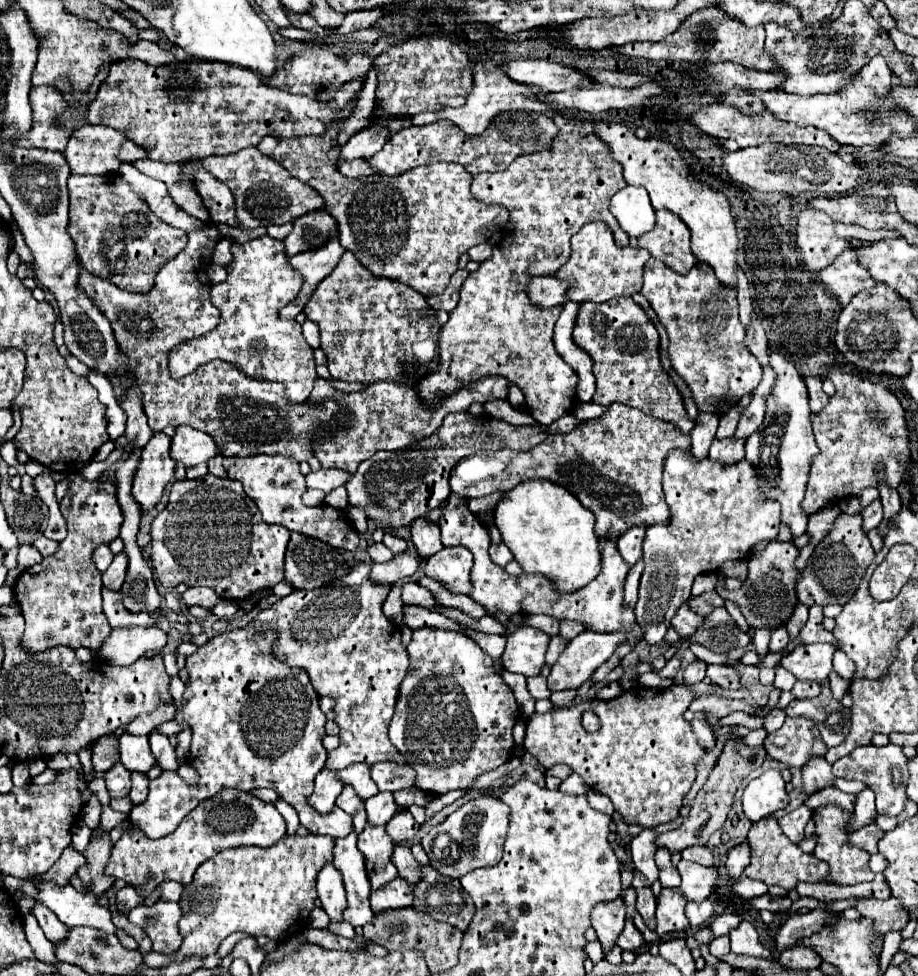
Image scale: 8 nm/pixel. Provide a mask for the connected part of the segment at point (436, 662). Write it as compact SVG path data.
M442 628L414 630L412 642L408 644L408 654L410 668L400 686L396 712L390 722L390 740L416 770L416 786L434 794L464 790L480 774L508 762L514 750L512 728L521 712L512 690L494 670L494 660L466 634Z

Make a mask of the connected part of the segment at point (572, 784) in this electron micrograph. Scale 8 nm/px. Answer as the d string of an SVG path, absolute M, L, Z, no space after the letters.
M570 774L562 784L560 784L560 792L568 792L568 794L586 794L588 786L582 782L582 778L578 774Z

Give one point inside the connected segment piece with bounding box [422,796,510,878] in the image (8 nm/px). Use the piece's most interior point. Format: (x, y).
(480, 826)

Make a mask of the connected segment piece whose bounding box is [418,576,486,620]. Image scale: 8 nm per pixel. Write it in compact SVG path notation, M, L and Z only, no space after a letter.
M428 576L420 578L418 584L428 588L440 600L440 604L446 606L446 608L458 608L458 610L462 610L466 616L470 616L474 620L480 620L482 616L486 616L486 610L478 602L474 602L470 596L466 596L466 594L452 594L442 584L438 584L436 580L430 580Z

